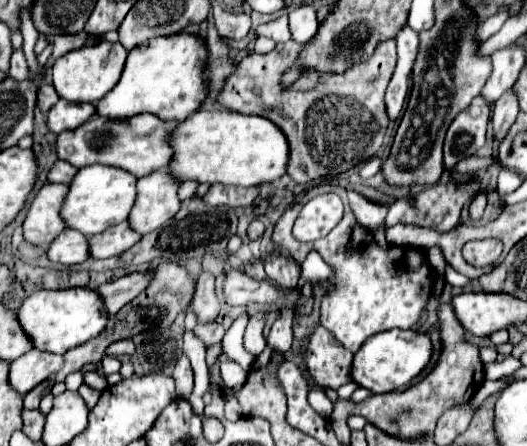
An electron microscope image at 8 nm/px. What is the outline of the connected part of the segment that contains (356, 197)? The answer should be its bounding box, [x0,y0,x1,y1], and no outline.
[349,190,389,246]

